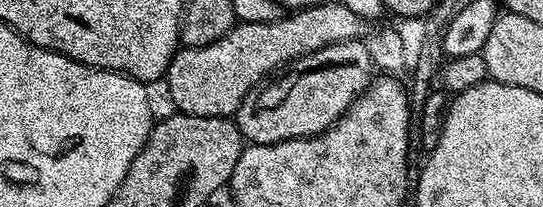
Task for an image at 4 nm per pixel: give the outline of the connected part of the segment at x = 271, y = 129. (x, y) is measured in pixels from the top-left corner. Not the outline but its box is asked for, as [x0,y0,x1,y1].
[235,40,375,145]

